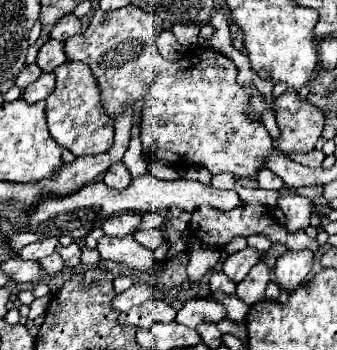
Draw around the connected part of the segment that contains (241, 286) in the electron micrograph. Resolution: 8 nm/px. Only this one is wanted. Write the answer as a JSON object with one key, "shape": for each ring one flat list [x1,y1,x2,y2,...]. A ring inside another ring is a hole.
{"shape":[[259,262,251,268,251,272,245,276,243,282,237,284,237,298,245,304,255,304,265,298,265,286,271,280,271,270,265,262]]}

